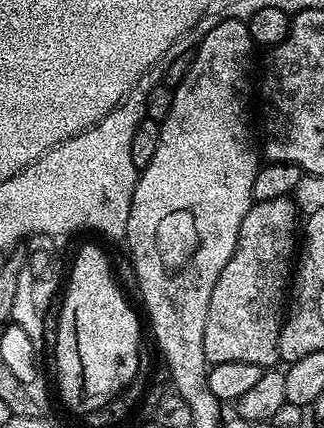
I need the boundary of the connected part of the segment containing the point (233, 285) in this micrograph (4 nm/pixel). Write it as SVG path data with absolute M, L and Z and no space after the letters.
M279 197L278 199L266 199L265 201L255 202L252 210L246 215L246 219L242 219L240 241L236 244L236 250L230 255L230 263L226 263L226 267L222 267L222 275L218 275L218 283L214 283L214 291L210 295L206 348L204 351L209 366L217 365L218 363L238 363L241 361L242 363L254 363L261 367L272 367L275 366L272 364L277 364L280 361L278 339L280 338L280 328L283 327L286 316L286 294L290 289L290 270L293 268L294 258L298 253L298 221L296 225L296 217L298 218L298 210L295 200L292 197Z

